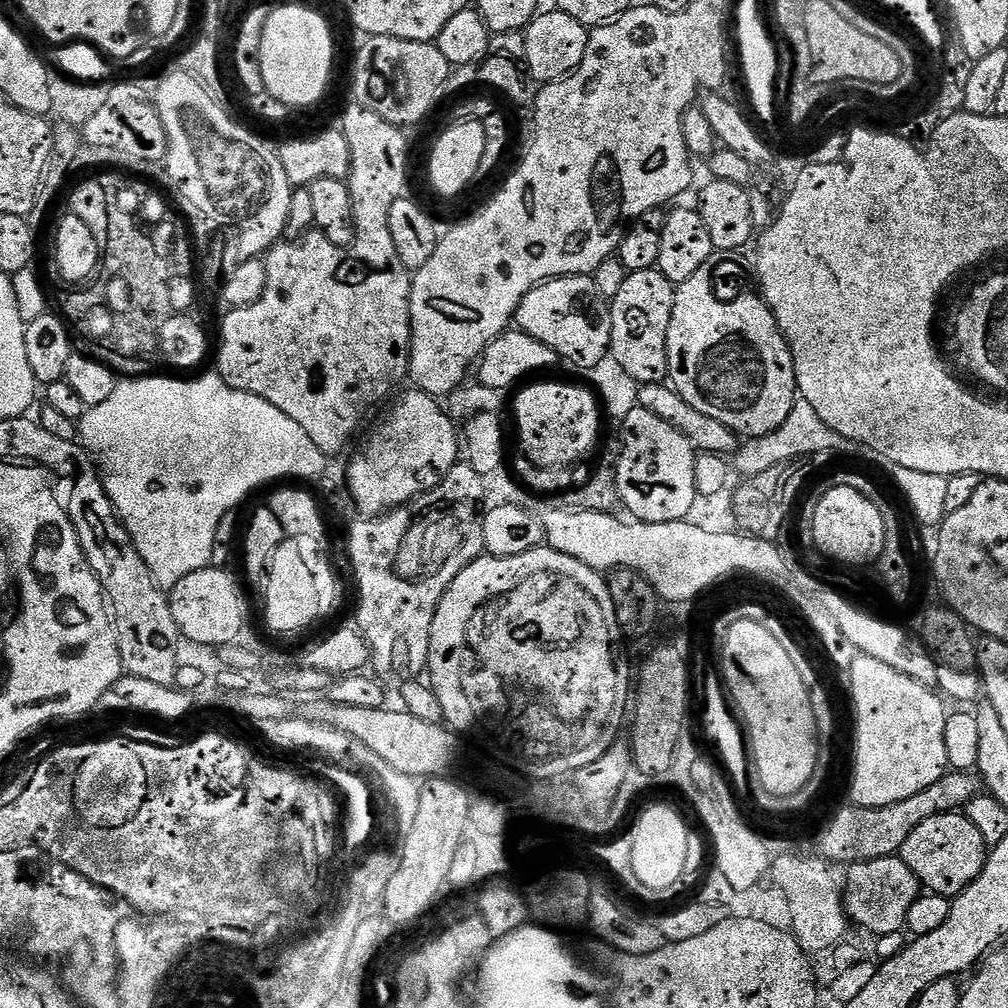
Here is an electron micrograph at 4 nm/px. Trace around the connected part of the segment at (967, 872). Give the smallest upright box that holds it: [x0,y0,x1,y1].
[898,812,989,898]

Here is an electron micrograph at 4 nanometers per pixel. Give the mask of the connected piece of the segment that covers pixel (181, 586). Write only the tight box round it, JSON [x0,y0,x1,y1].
[170,566,248,650]

